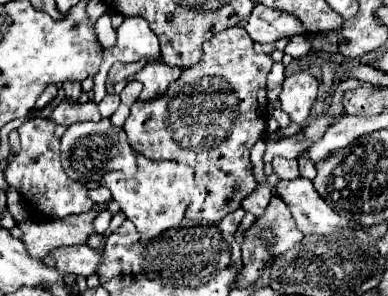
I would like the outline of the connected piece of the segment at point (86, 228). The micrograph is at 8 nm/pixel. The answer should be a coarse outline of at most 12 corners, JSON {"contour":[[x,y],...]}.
{"contour":[[96,213],[30,217],[18,227],[32,257],[86,243]]}

